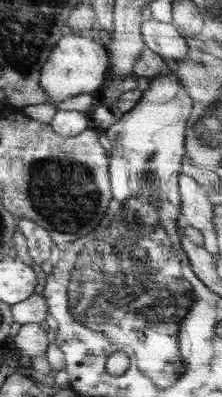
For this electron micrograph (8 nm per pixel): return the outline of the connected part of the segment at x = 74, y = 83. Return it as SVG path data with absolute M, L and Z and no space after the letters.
M69 31L54 46L48 61L42 66L40 85L49 97L48 103L57 105L80 93L97 92L109 71L109 53L106 42L95 42L90 34Z

